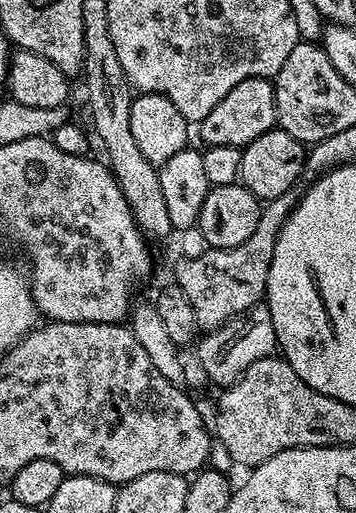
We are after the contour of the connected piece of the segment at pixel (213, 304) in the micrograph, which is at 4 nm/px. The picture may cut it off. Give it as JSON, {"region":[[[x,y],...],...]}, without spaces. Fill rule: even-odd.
{"region":[[[293,188],[281,197],[268,200],[261,208],[259,225],[242,245],[208,248],[205,253],[187,257],[176,265],[174,282],[183,289],[195,309],[196,323],[200,330],[207,333],[213,331],[262,302],[275,241],[300,196],[300,192]]]}

